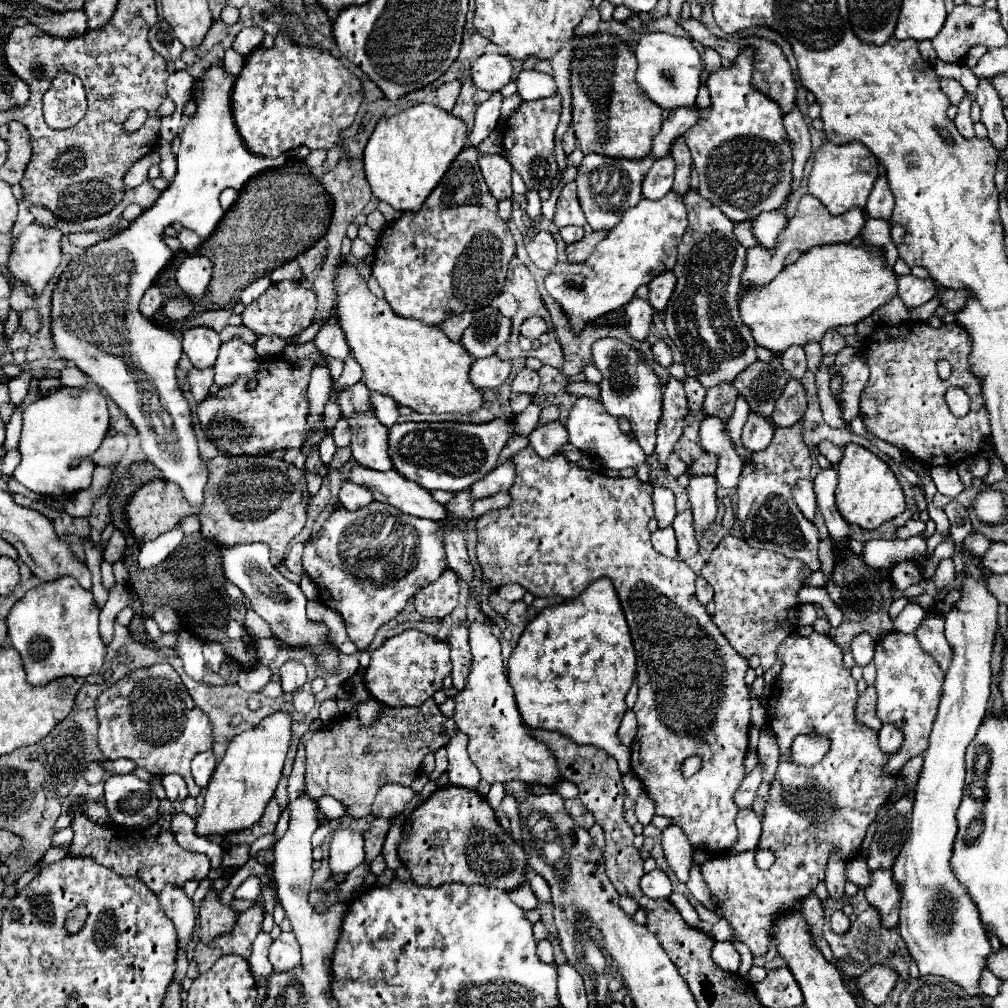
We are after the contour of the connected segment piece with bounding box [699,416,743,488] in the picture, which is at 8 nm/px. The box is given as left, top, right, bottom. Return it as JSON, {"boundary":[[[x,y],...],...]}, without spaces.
{"boundary":[[[707,416],[701,422],[701,448],[709,454],[717,456],[717,482],[723,488],[735,488],[741,468],[743,468],[743,460],[737,454],[735,444],[729,438],[729,430],[727,430],[727,422],[719,416]]]}

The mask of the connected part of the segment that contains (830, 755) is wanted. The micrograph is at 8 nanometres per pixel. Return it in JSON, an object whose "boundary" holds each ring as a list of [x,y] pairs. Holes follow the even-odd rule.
{"boundary":[[[791,632],[777,648],[777,658],[783,662],[783,668],[773,684],[767,716],[769,716],[769,726],[779,742],[781,758],[779,758],[775,780],[771,782],[769,800],[767,800],[765,816],[763,816],[763,834],[759,840],[759,848],[771,850],[775,856],[775,862],[769,870],[761,870],[757,864],[753,864],[755,852],[743,852],[733,856],[731,854],[719,856],[719,858],[715,856],[699,866],[715,908],[731,924],[733,936],[741,944],[745,944],[753,956],[763,956],[767,952],[767,946],[771,942],[773,918],[783,910],[795,908],[799,904],[799,898],[811,894],[817,882],[825,878],[827,856],[833,848],[839,848],[845,860],[857,854],[861,840],[865,836],[865,830],[877,814],[877,808],[887,802],[895,786],[895,778],[885,776],[885,772],[881,772],[881,764],[885,764],[889,756],[881,752],[877,744],[877,732],[855,720],[857,682],[853,680],[851,670],[843,666],[843,652],[831,640],[831,636],[817,634],[817,632],[813,632],[811,636],[801,636],[799,632]],[[799,734],[829,738],[831,748],[819,764],[811,768],[803,768],[803,766],[793,766],[787,762],[789,744]]]}

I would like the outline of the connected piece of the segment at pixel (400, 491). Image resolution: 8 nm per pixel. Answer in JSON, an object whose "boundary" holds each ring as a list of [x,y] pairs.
{"boundary":[[[357,464],[349,472],[349,480],[353,484],[369,488],[375,500],[391,504],[405,514],[411,514],[417,518],[429,518],[429,520],[445,518],[447,508],[443,504],[435,502],[425,488],[421,488],[413,480],[407,480],[395,470],[379,472]]]}

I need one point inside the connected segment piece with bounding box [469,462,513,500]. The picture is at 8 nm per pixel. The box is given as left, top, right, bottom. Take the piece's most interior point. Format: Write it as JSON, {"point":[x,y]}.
{"point":[498,481]}

